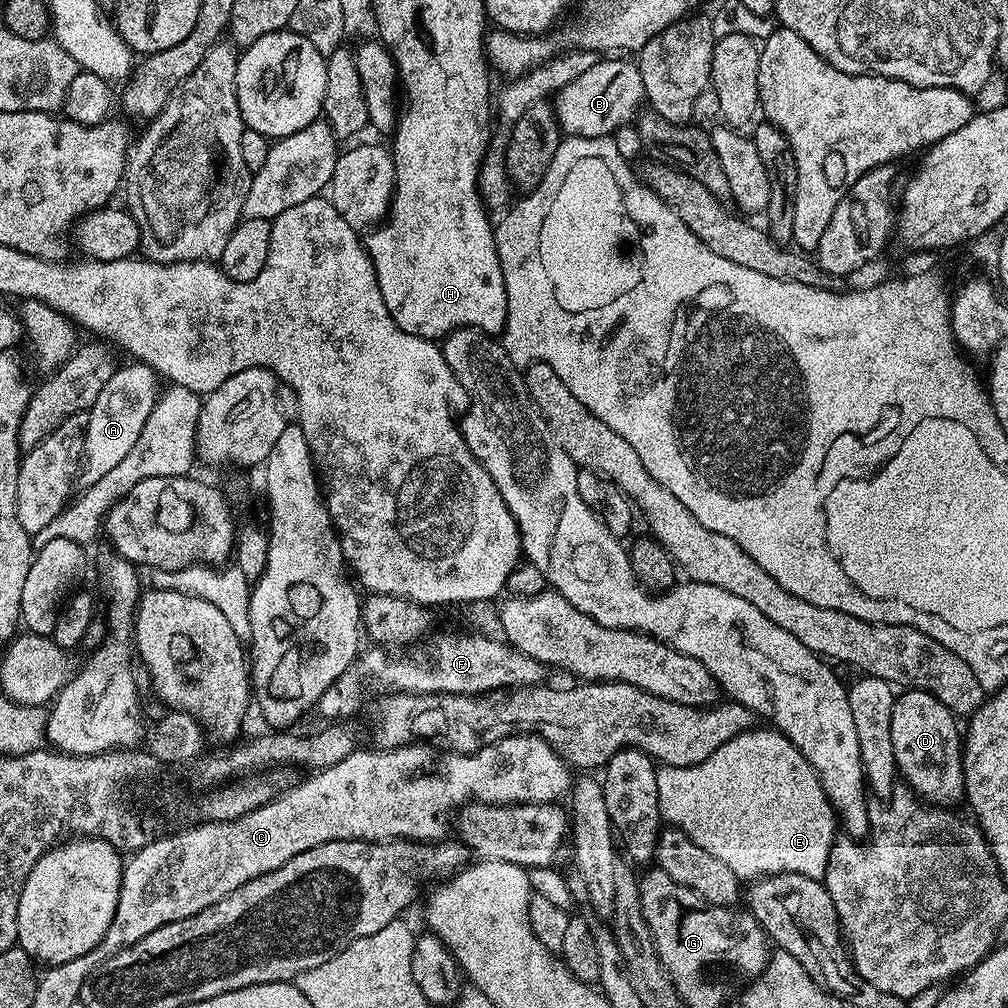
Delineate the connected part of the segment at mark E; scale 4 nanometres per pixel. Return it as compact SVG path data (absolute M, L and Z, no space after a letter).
M768 726L753 727L746 732L739 732L738 735L730 738L728 742L722 746L718 746L716 750L708 758L700 764L691 764L685 768L670 768L660 766L656 769L658 798L660 799L660 815L671 827L677 828L685 832L691 840L698 846L702 846L702 850L706 850L706 854L714 854L714 858L726 862L726 866L730 866L730 870L734 870L734 874L739 876L741 881L751 882L759 880L762 876L777 876L778 874L802 874L809 876L815 880L820 880L824 873L830 867L832 859L832 846L838 839L838 820L833 813L831 804L826 794L820 786L820 780L815 769L812 768L810 762L792 745L781 732L777 732Z

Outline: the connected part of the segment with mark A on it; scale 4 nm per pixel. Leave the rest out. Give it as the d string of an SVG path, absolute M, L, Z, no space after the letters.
M130 362L122 368L117 367L98 394L98 399L88 411L87 430L84 435L84 458L78 473L81 487L93 485L107 471L118 466L138 440L153 406L159 399L160 385L158 374L148 364Z

